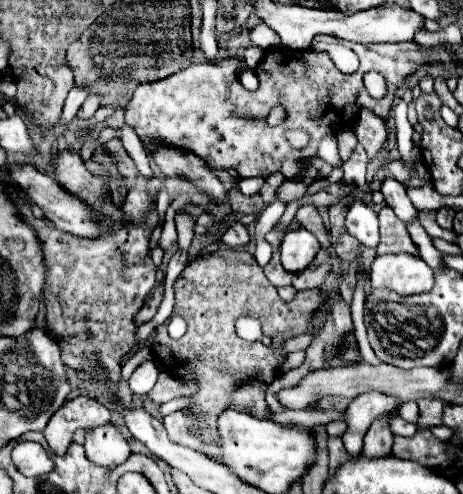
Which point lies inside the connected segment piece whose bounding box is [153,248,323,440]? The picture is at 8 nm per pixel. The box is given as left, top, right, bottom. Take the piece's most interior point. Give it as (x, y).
(213, 291)

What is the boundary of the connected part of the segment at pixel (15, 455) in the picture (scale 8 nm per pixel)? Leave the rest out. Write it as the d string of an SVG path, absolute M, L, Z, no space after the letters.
M17 442L11 452L11 458L19 472L23 472L25 476L39 476L43 472L53 470L51 458L37 442Z

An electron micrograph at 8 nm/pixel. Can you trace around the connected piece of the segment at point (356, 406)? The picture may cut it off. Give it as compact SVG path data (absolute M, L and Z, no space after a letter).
M367 392L351 400L351 404L345 410L347 430L343 434L343 444L353 456L361 452L363 436L371 426L371 422L383 414L393 414L395 404L397 404L395 398L385 396L381 392Z

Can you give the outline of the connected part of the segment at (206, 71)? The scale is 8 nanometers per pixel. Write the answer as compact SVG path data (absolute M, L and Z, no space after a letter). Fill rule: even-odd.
M347 42L345 46L349 46L361 62L359 70L353 74L343 74L337 70L327 52L315 54L313 48L291 52L283 48L281 56L279 50L271 50L255 70L259 78L259 88L255 92L247 92L241 86L235 60L213 66L191 64L175 76L139 84L127 104L125 124L129 124L145 142L155 138L171 146L193 150L211 166L237 170L241 178L267 176L271 172L281 172L285 178L295 178L301 174L303 160L317 154L319 140L331 128L343 128L347 122L353 122L361 108L369 108L387 120L393 106L391 98L395 96L403 78L411 74L419 62L419 54L415 50L401 50L399 44L361 46ZM369 70L385 76L389 100L375 100L369 96L363 84L363 74ZM275 104L287 106L289 124L271 128L265 122L271 106ZM285 130L305 130L309 134L309 146L305 150L281 148L281 136Z

